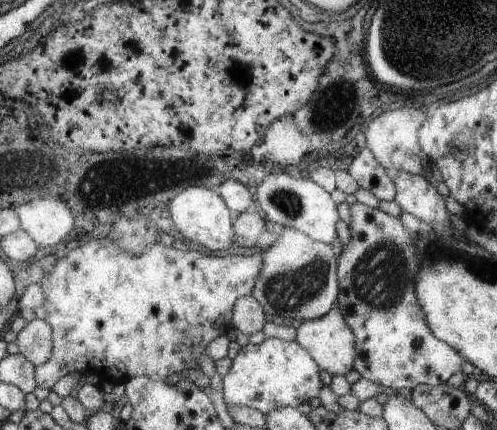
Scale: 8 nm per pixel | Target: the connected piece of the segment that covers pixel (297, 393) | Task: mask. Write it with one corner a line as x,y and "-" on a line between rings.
266,337
260,344
245,344
230,360
228,372
222,377
221,395
225,405
256,409
260,414
309,404
318,397
324,385
319,368
296,341

